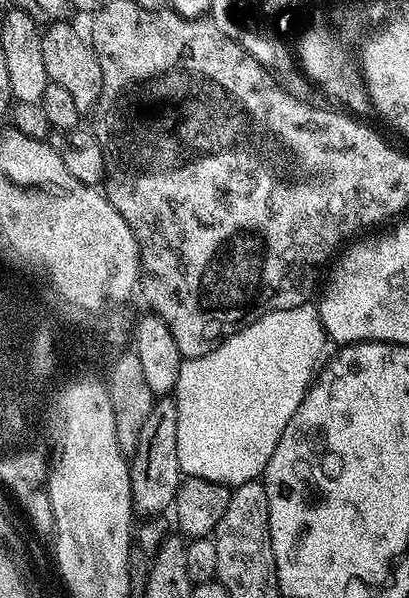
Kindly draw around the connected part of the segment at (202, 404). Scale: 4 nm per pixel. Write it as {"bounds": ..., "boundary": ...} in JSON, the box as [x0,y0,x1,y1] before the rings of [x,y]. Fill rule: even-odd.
{"bounds":[175,304,327,488],"boundary":[[[306,304],[286,310],[271,310],[221,342],[222,348],[216,354],[210,354],[209,358],[201,361],[184,359],[178,370],[175,389],[179,412],[177,451],[182,475],[215,480],[236,488],[256,482],[264,475],[267,460],[271,460],[271,452],[275,452],[275,444],[279,444],[279,436],[283,436],[283,428],[287,428],[287,420],[295,416],[295,408],[299,408],[315,377],[327,335],[321,323],[320,309]]]}

